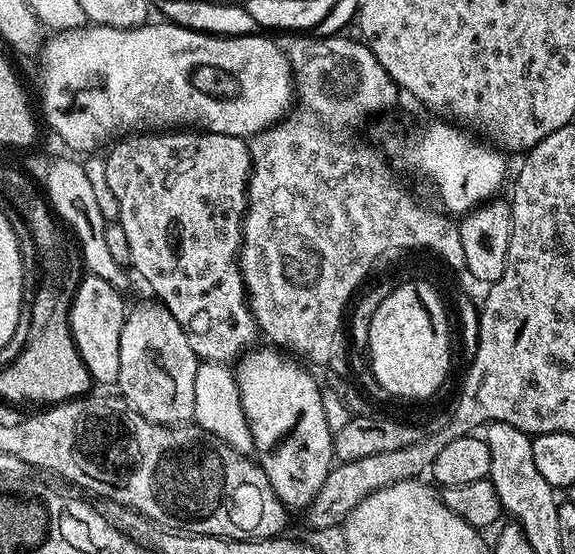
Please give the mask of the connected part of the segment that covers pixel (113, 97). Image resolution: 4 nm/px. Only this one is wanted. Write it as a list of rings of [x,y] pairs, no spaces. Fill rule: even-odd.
[[[151,21],[147,25],[137,26],[136,28],[112,28],[111,26],[83,24],[77,30],[54,32],[45,39],[44,49],[40,54],[42,75],[38,78],[39,84],[46,89],[42,94],[42,110],[46,113],[47,124],[51,126],[49,129],[62,138],[66,148],[94,152],[97,151],[94,150],[97,146],[104,145],[103,147],[105,147],[111,140],[117,139],[119,136],[129,135],[137,130],[162,132],[167,128],[197,128],[199,131],[211,134],[227,134],[228,136],[249,139],[266,129],[266,127],[283,121],[291,113],[290,101],[293,98],[295,101],[296,83],[290,69],[290,59],[285,49],[270,50],[274,46],[272,39],[261,38],[262,34],[258,32],[238,37],[222,37],[218,34],[205,34],[200,31],[189,30],[171,21],[159,21]]]

